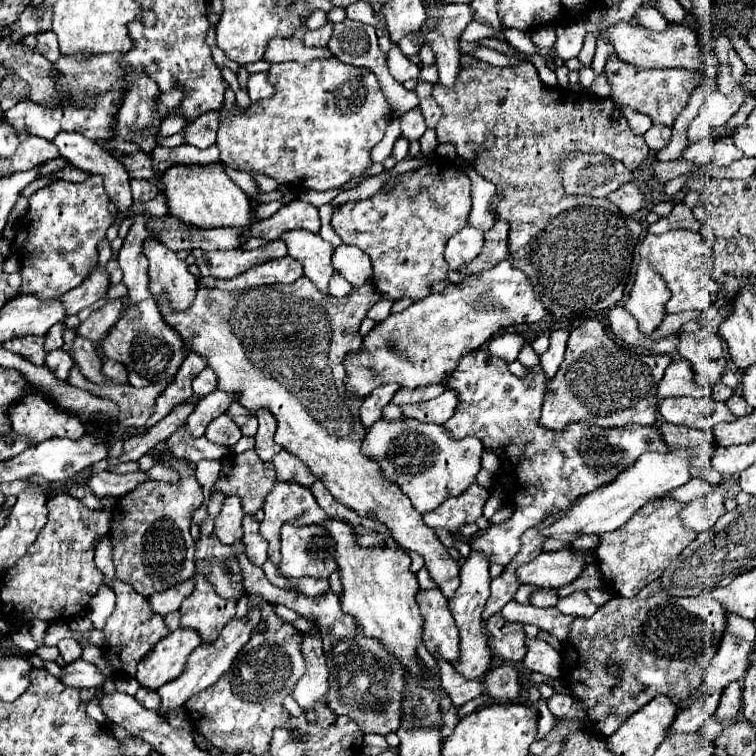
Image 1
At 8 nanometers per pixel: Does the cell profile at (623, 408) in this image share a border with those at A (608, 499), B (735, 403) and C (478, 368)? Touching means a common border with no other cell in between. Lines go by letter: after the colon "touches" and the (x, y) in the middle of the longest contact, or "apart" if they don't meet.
A: apart
B: apart
C: touches (582, 421)

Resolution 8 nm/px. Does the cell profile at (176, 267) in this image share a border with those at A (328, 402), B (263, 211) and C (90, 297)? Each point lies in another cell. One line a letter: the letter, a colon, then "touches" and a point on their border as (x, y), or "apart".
A: touches (171, 306)
B: apart
C: apart

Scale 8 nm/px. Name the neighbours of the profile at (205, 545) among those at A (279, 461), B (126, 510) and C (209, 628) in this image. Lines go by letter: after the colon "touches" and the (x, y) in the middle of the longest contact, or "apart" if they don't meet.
A: apart
B: touches (193, 559)
C: touches (215, 588)

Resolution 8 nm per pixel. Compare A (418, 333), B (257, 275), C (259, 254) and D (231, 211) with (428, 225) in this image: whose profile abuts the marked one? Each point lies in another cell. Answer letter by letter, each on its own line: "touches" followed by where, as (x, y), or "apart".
A: touches (421, 298)
B: apart
C: apart
D: apart

